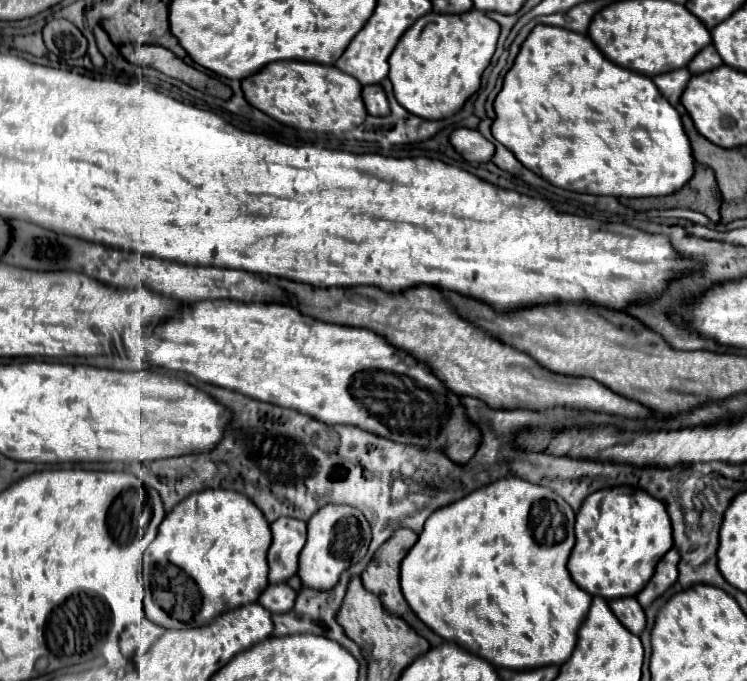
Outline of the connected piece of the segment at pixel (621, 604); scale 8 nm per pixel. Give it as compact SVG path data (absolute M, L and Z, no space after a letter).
M616 598L616 600L608 600L608 606L612 608L614 616L630 632L636 632L636 636L644 630L646 618L644 618L644 610L642 610L642 606L638 604L636 598Z

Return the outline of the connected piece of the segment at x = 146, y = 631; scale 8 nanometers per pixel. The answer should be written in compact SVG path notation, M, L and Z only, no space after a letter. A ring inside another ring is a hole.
M144 616L144 620L130 624L126 630L132 634L132 642L134 642L134 648L136 648L134 654L144 654L156 642L156 638L164 632L162 626L156 626L146 616Z

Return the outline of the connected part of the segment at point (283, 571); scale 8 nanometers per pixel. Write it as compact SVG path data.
M278 518L270 524L272 546L268 550L268 582L286 582L298 570L298 554L306 542L306 522L296 518Z

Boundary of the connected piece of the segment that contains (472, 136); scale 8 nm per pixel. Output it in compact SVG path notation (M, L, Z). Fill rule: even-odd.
M456 128L450 134L450 144L468 162L488 162L494 152L494 144L488 142L478 130Z

